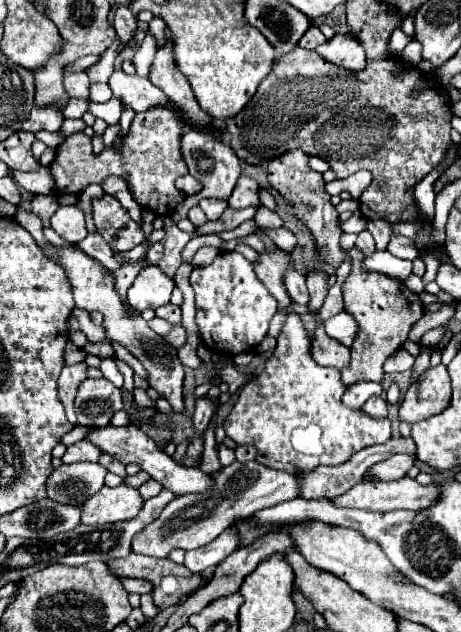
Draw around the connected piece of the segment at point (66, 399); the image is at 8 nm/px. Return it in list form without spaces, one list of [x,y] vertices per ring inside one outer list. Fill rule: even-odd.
[[[78,362],[72,366],[64,366],[62,374],[58,378],[58,396],[60,402],[66,408],[66,416],[72,424],[76,424],[76,412],[74,412],[74,396],[78,386],[88,378],[88,364],[86,362]]]

